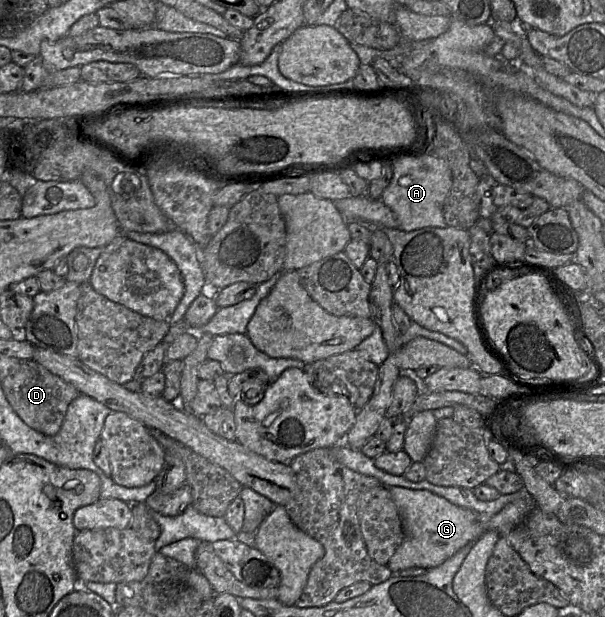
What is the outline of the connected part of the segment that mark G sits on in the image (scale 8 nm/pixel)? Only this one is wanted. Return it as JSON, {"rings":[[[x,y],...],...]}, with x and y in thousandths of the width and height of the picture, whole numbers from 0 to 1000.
{"rings":[[[661,788],[643,789],[643,794],[658,827],[668,864],[663,883],[640,914],[650,930],[683,919],[702,922],[722,919],[774,880],[785,878],[805,861],[820,861],[826,869],[838,869],[886,822],[881,807],[855,810],[838,817],[821,833],[805,835],[750,818],[707,794],[681,794]]]}

